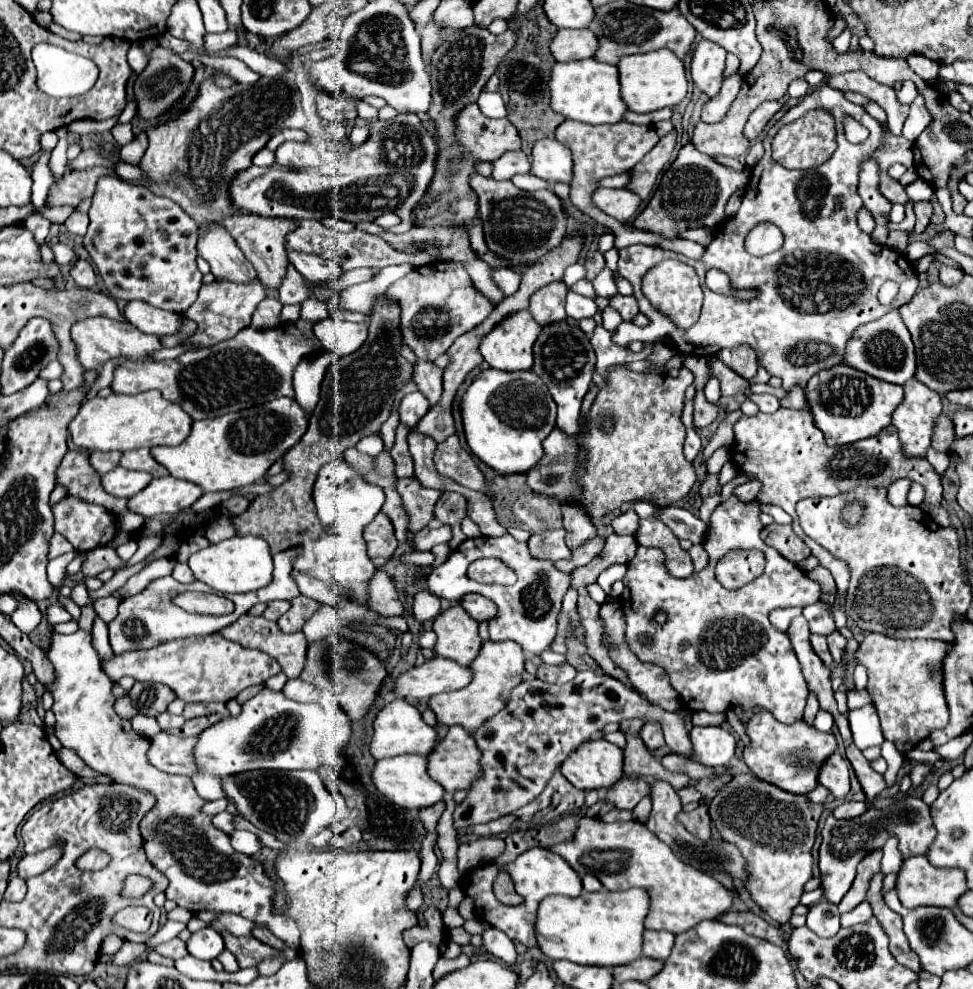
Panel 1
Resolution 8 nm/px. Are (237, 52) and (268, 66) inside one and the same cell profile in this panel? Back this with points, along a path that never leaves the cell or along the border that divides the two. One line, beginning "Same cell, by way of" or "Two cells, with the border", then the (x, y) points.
Same cell, by way of (253, 59)

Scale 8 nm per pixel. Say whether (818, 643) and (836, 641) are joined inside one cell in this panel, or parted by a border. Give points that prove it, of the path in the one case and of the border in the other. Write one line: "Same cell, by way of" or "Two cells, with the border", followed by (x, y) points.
Two cells, with the border (827, 637), (827, 645), (830, 654), (832, 655), (832, 658), (834, 659), (834, 662), (836, 664)

